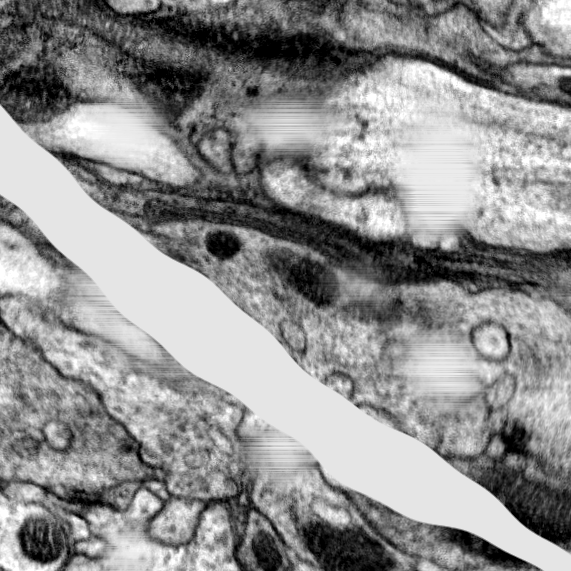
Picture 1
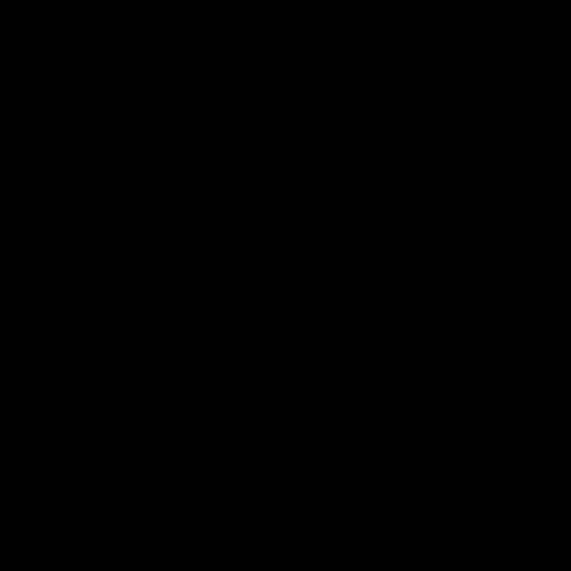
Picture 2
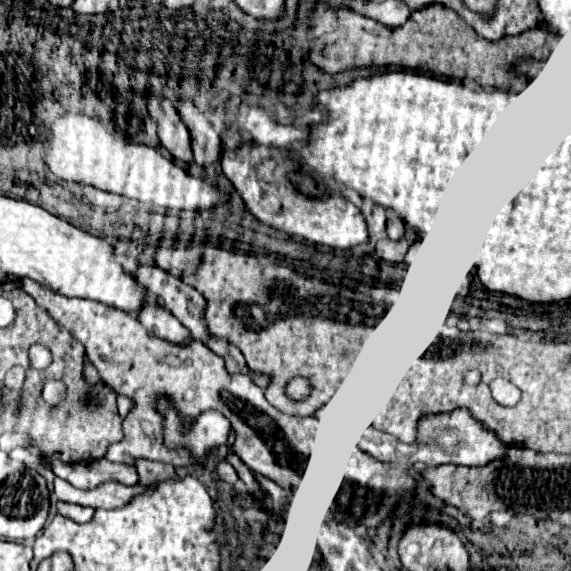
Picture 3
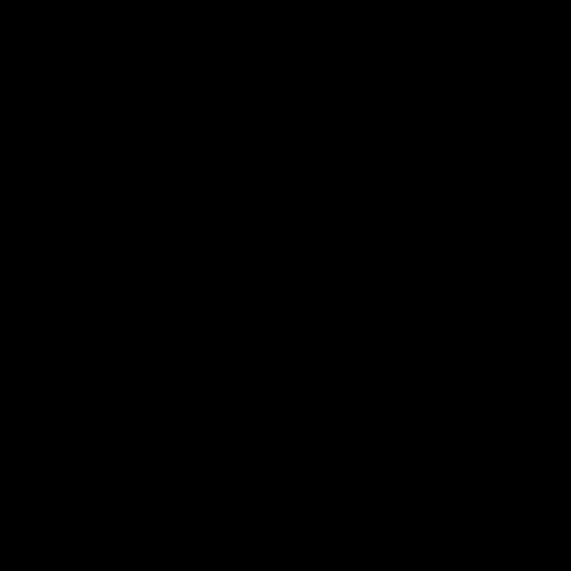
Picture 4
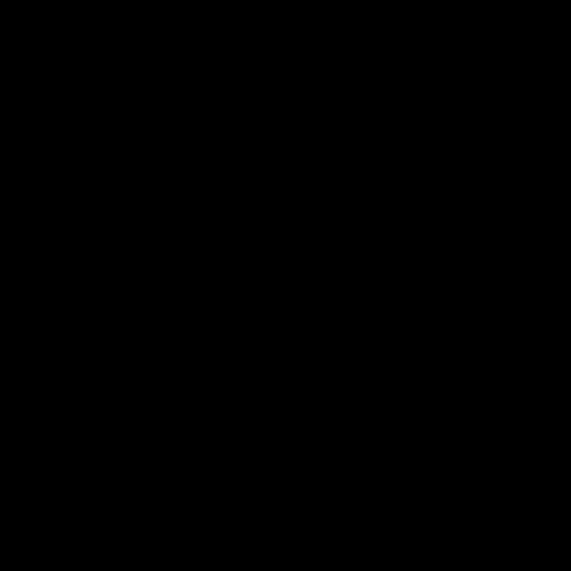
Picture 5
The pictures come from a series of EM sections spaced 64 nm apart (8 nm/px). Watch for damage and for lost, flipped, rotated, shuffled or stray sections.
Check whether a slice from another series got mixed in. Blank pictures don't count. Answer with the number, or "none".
none

